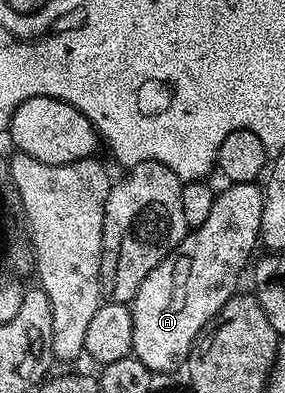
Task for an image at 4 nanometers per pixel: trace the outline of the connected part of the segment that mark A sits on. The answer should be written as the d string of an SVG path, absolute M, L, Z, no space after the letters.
M229 184L228 190L217 192L214 207L210 207L210 216L206 223L197 229L191 230L182 239L182 243L146 279L142 279L142 287L130 302L132 318L134 319L134 339L132 340L132 353L139 361L146 363L146 367L154 375L168 373L185 364L188 353L192 350L200 332L204 330L226 307L226 303L235 297L241 288L240 276L249 268L253 260L252 248L257 248L260 240L260 224L262 223L262 207L264 206L264 191L259 184L234 185Z

